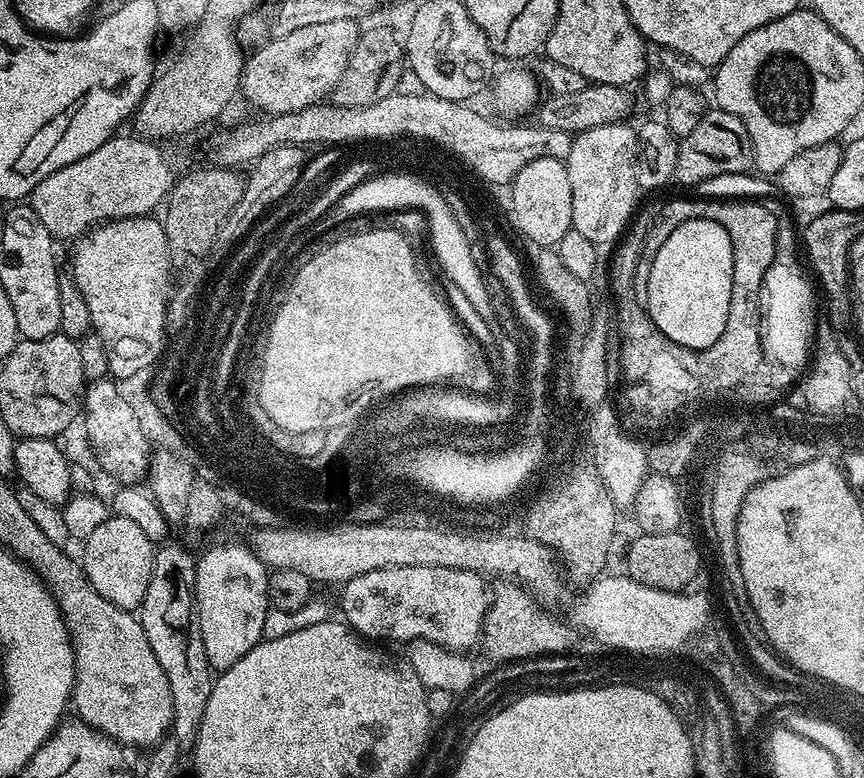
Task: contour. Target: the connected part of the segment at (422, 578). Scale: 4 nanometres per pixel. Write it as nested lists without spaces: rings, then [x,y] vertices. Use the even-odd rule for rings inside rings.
[[[394,566],[393,568],[383,568],[382,570],[370,570],[370,574],[358,574],[358,578],[350,578],[342,585],[339,589],[340,592],[340,608],[344,611],[343,619],[346,621],[349,628],[352,629],[353,632],[359,634],[361,637],[367,638],[372,642],[380,642],[376,640],[406,640],[406,642],[413,642],[418,640],[425,640],[426,642],[436,643],[438,647],[442,647],[448,649],[452,652],[457,652],[461,654],[471,653],[470,650],[472,647],[479,645],[481,643],[483,634],[484,634],[484,619],[486,618],[486,614],[488,613],[488,605],[490,603],[490,588],[487,588],[485,577],[481,575],[479,572],[466,572],[464,570],[450,570],[446,566]]]

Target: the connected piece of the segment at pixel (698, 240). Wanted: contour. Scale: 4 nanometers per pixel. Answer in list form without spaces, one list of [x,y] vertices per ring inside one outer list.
[[[692,220],[678,226],[650,266],[646,311],[656,329],[683,348],[714,346],[726,326],[733,263],[730,235],[718,222]]]

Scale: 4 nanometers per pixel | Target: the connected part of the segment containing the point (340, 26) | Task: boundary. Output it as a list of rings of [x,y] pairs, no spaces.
[[[356,20],[319,23],[318,26],[305,26],[300,30],[294,30],[284,37],[269,39],[269,44],[262,45],[253,56],[251,53],[244,61],[244,73],[240,79],[242,96],[262,112],[260,114],[267,114],[269,117],[321,103],[334,92],[335,84],[342,77],[347,60],[362,33],[362,28],[358,25],[360,24]]]

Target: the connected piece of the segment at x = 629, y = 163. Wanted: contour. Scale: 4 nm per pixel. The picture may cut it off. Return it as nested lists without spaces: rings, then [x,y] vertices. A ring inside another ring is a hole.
[[[629,124],[594,126],[579,133],[573,139],[566,161],[572,195],[572,227],[598,246],[620,240],[638,208],[636,128]]]

